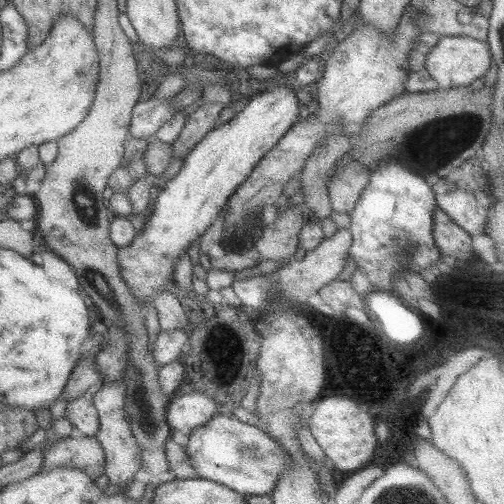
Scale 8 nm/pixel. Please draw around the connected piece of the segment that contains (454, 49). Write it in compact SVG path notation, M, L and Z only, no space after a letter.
M443 36L426 56L425 69L439 85L439 89L468 87L486 75L492 65L492 56L488 41L476 40L470 36Z

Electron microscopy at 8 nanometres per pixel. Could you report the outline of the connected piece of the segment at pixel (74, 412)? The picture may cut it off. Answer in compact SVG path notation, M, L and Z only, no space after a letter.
M78 397L69 400L65 417L76 428L77 434L95 437L100 428L99 414L92 400Z

